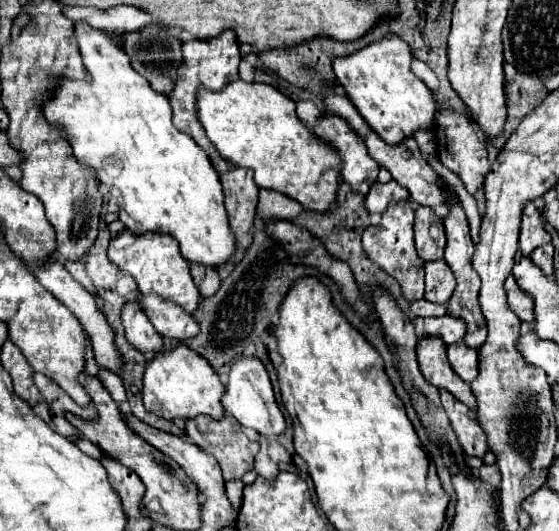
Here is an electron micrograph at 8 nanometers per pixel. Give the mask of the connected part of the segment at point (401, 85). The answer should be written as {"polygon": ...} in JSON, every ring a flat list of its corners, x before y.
{"polygon":[[394,33,366,45,356,53,332,59,336,83,344,89,362,119,390,145,404,141,418,129,428,129,436,113,434,95,424,81,410,71,410,61,410,47]]}

